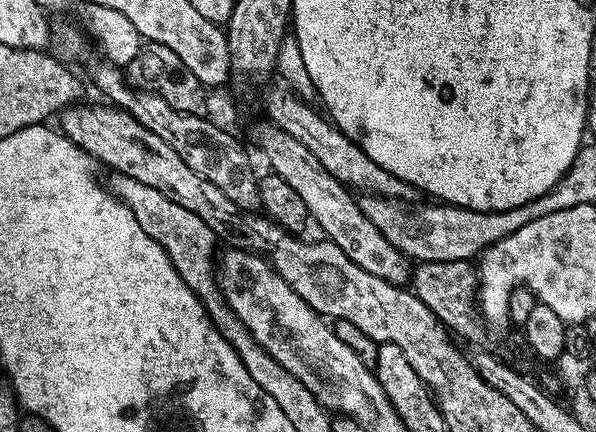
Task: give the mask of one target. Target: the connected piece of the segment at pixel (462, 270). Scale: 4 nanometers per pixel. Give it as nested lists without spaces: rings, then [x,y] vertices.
[[[418,262],[412,270],[414,295],[437,316],[447,331],[453,332],[459,339],[466,338],[467,343],[483,341],[484,322],[476,305],[477,288],[478,275],[470,262]]]

